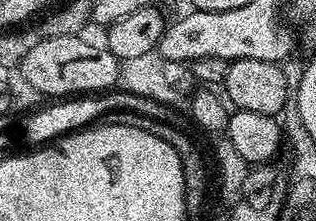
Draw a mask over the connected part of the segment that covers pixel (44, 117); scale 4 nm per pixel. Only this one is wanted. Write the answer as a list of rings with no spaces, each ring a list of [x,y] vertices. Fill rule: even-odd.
[[[114,89],[99,97],[78,97],[75,99],[66,99],[50,104],[52,106],[42,109],[32,114],[22,125],[20,137],[22,140],[32,143],[31,145],[43,145],[48,142],[57,140],[69,132],[75,132],[93,124],[100,114],[111,113],[112,110],[128,110],[130,113],[148,115],[149,118],[166,121],[179,129],[191,130],[193,120],[175,106],[168,106],[152,98],[132,94],[125,89]],[[101,98],[101,99],[100,99]],[[182,112],[182,113],[180,113]]]

